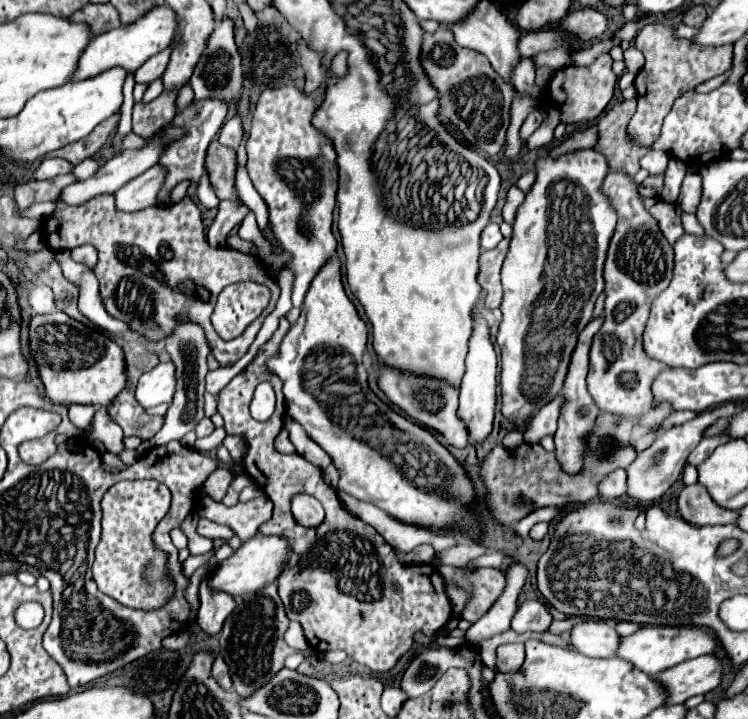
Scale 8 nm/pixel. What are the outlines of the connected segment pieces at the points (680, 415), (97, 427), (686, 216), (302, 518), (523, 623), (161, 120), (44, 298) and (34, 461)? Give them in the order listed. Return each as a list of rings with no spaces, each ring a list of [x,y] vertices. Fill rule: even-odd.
[[[674,411],[672,413],[672,417],[668,417],[664,423],[660,423],[658,427],[662,427],[662,429],[670,429],[670,427],[674,427],[674,425],[680,425],[680,423],[686,423],[686,421],[690,421],[690,419],[694,419],[698,413],[696,411]]]
[[[100,407],[92,419],[92,429],[84,431],[86,439],[90,441],[100,441],[106,445],[110,453],[120,453],[124,449],[122,445],[122,431],[120,425],[114,423],[114,419],[108,415],[106,407]]]
[[[682,213],[682,225],[684,225],[684,231],[688,233],[694,233],[694,235],[704,235],[700,223],[696,221],[696,217],[692,213]]]
[[[298,493],[291,500],[291,511],[298,523],[304,527],[316,527],[324,521],[324,507],[318,499],[306,493]]]
[[[524,601],[512,619],[512,629],[516,633],[546,633],[554,617],[540,601]]]
[[[162,91],[162,95],[154,99],[154,103],[137,102],[132,115],[132,131],[140,137],[148,137],[158,131],[158,127],[170,123],[170,119],[174,117],[176,95],[176,91]]]
[[[38,283],[34,285],[34,289],[30,291],[30,307],[36,315],[48,315],[56,311],[56,301],[54,301],[54,293],[50,287]]]
[[[46,435],[46,437],[42,437],[42,439],[22,443],[20,457],[22,457],[26,463],[30,463],[30,465],[38,465],[38,463],[42,463],[44,459],[48,459],[54,449],[56,449],[54,435]]]

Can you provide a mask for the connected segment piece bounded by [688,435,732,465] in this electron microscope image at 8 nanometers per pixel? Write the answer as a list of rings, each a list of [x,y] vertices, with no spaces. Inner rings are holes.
[[[714,435],[714,437],[704,437],[702,441],[700,441],[700,445],[690,453],[690,457],[688,457],[688,463],[690,465],[700,465],[720,443],[728,443],[728,441],[732,441],[728,435]]]

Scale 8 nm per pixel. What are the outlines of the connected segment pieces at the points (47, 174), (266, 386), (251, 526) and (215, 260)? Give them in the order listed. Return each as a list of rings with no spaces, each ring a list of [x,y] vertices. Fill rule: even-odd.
[[[42,159],[38,171],[34,173],[34,179],[52,179],[56,175],[70,175],[74,169],[72,163],[66,163],[64,159]]]
[[[260,383],[254,391],[254,399],[250,403],[250,413],[256,421],[268,421],[274,413],[276,395],[270,383]]]
[[[264,495],[246,503],[238,503],[234,507],[226,507],[212,501],[210,497],[204,497],[196,511],[200,517],[228,525],[242,541],[246,541],[252,539],[258,533],[260,525],[264,525],[272,517],[272,507],[272,501]]]
[[[98,195],[82,205],[68,205],[58,199],[54,205],[52,215],[42,223],[46,245],[56,251],[56,247],[92,243],[98,251],[94,275],[100,283],[104,307],[112,317],[126,321],[132,331],[142,333],[150,341],[160,341],[164,335],[170,335],[178,319],[192,319],[204,327],[216,361],[220,365],[232,365],[248,351],[266,315],[260,315],[260,321],[254,321],[238,339],[224,341],[210,323],[218,293],[230,283],[256,281],[272,291],[270,311],[278,301],[280,287],[276,279],[266,273],[260,259],[240,255],[232,249],[216,249],[208,243],[202,233],[200,209],[190,197],[166,207],[148,207],[140,213],[118,211],[114,207],[114,195]]]

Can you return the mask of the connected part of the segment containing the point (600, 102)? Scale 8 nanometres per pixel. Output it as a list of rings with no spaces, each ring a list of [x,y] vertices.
[[[606,53],[598,57],[590,67],[566,67],[558,71],[548,89],[546,95],[542,95],[542,101],[546,103],[560,103],[562,111],[562,123],[588,123],[594,121],[610,103],[616,87],[616,75],[612,71],[612,57]]]

